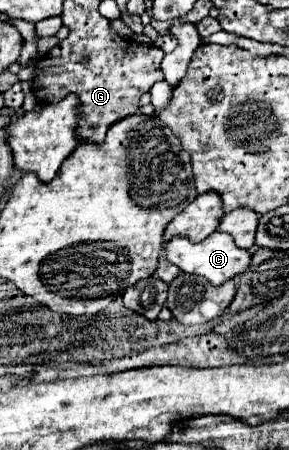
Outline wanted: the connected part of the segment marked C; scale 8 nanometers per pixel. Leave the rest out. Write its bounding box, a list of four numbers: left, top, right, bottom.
[165,231,253,285]

